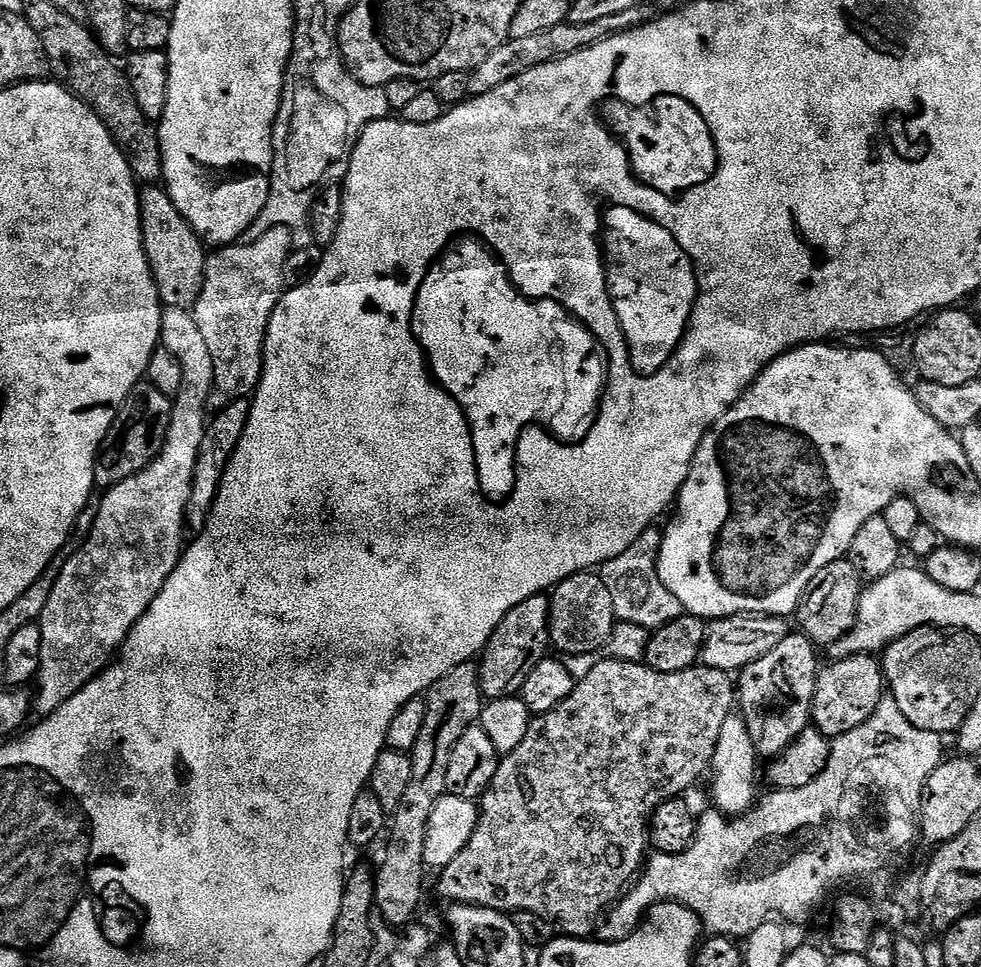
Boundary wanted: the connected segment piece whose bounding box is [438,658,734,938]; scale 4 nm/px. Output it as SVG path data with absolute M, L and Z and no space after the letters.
M597 659L594 670L586 674L586 678L575 681L572 692L554 710L537 715L526 730L526 738L518 742L518 750L507 753L500 760L498 770L478 800L478 815L476 829L470 834L466 846L454 862L439 869L440 896L447 902L472 904L475 908L493 908L495 912L511 914L514 912L529 912L538 914L551 922L557 933L565 932L568 938L588 938L597 931L602 917L612 905L628 891L630 885L641 875L646 863L644 851L649 851L648 821L652 812L662 802L674 800L685 795L684 791L709 771L709 764L714 758L714 748L717 745L718 734L721 733L722 722L734 710L734 680L731 675L722 670L714 670L697 666L687 668L674 674L659 672L649 668L643 662L635 660Z

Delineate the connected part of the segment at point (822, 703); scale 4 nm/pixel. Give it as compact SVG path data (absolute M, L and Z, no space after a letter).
M875 655L847 656L844 660L832 660L816 673L811 723L823 736L829 738L844 736L870 719L885 696L884 669Z

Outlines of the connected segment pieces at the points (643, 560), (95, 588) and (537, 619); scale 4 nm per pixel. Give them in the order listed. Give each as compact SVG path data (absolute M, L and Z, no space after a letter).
M657 527L648 528L634 540L633 546L624 550L617 558L607 560L598 570L598 575L613 600L617 621L642 626L649 632L668 625L685 613L678 598L670 590L663 588L657 573L657 558L660 556L662 540L663 533Z
M164 308L163 311L161 311L160 344L166 350L170 350L170 354L174 354L174 358L178 360L178 366L182 368L182 386L178 390L178 394L172 400L170 426L166 430L164 445L162 446L160 453L150 462L150 466L146 466L138 474L126 478L126 482L118 482L103 493L102 506L98 510L96 521L92 523L92 529L88 532L84 545L82 545L73 556L69 556L65 559L62 570L58 574L58 578L50 590L50 598L46 598L46 610L42 610L42 614L38 621L40 633L42 634L42 662L40 663L40 672L36 675L34 681L35 688L37 687L36 696L34 692L34 708L35 711L36 708L40 711L39 715L41 717L46 717L54 710L61 708L71 696L82 691L93 678L100 675L109 664L113 663L114 657L119 653L120 649L123 648L124 642L130 634L130 630L142 618L142 614L146 614L150 602L154 602L154 598L158 598L158 594L162 590L162 586L166 586L170 574L174 574L174 570L178 566L178 562L182 555L182 549L186 544L186 540L183 540L184 524L186 525L186 513L188 511L188 503L190 502L190 490L192 489L192 479L194 478L194 466L198 462L198 446L202 446L202 434L206 427L206 415L204 416L204 411L209 411L210 401L212 399L214 362L211 361L210 352L206 348L205 339L202 338L201 331L198 330L197 323L194 322L192 313L187 308Z
M541 594L526 598L526 602L514 606L514 610L502 618L478 657L481 697L490 701L517 695L530 670L534 670L539 660L545 659L547 652L544 651L549 651L549 648L548 596Z

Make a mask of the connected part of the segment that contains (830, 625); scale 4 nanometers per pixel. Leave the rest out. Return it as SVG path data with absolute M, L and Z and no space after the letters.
M847 559L830 562L830 566L818 570L818 574L810 578L800 604L796 607L794 620L800 623L799 631L816 646L838 642L854 626L861 591L861 577L856 575Z

